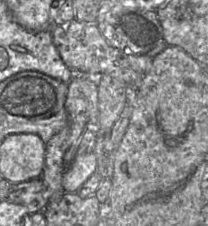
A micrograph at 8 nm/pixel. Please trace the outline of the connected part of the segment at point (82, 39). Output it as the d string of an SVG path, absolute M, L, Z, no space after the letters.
M74 19L62 25L53 25L49 31L59 55L73 73L82 72L96 79L102 75L110 75L137 88L151 68L153 58L124 53L111 47L102 37L95 23L81 23Z

